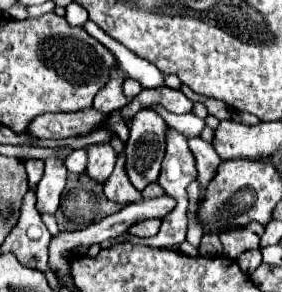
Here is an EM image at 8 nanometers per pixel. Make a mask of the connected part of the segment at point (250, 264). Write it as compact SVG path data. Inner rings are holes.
M251 249L251 251L245 251L243 255L237 257L237 263L241 267L241 271L245 275L251 275L259 265L261 265L261 255L259 255L259 249Z

